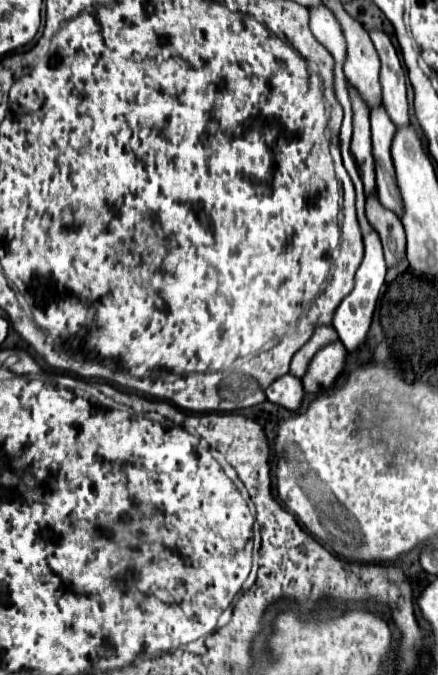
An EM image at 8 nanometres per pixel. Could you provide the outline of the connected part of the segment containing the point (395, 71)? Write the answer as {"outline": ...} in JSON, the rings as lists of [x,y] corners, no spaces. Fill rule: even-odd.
{"outline":[[[370,30],[370,38],[380,56],[380,86],[382,86],[382,102],[390,112],[396,126],[408,124],[408,100],[406,100],[406,74],[400,66],[398,52],[390,40],[390,36],[382,30]]]}

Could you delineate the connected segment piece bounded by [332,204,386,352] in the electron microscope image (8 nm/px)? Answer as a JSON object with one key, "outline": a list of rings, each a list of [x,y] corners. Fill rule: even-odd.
{"outline":[[[356,204],[356,210],[358,210],[358,222],[360,222],[360,228],[362,228],[362,234],[364,234],[366,252],[364,252],[364,260],[362,260],[362,264],[360,264],[360,268],[356,272],[354,290],[340,302],[340,306],[334,312],[334,320],[332,320],[332,326],[336,328],[338,338],[342,340],[342,344],[346,346],[348,352],[354,352],[364,342],[364,338],[368,334],[368,328],[370,328],[370,322],[372,322],[372,314],[374,314],[378,296],[380,296],[380,288],[382,288],[384,276],[386,276],[386,262],[384,262],[384,254],[382,254],[380,236],[368,224],[366,214],[364,214],[364,204]]]}

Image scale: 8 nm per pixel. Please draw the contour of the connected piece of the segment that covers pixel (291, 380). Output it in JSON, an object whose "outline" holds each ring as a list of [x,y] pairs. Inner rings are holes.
{"outline":[[[284,374],[266,388],[266,398],[288,410],[296,410],[302,402],[302,396],[304,396],[302,382],[294,374]]]}

